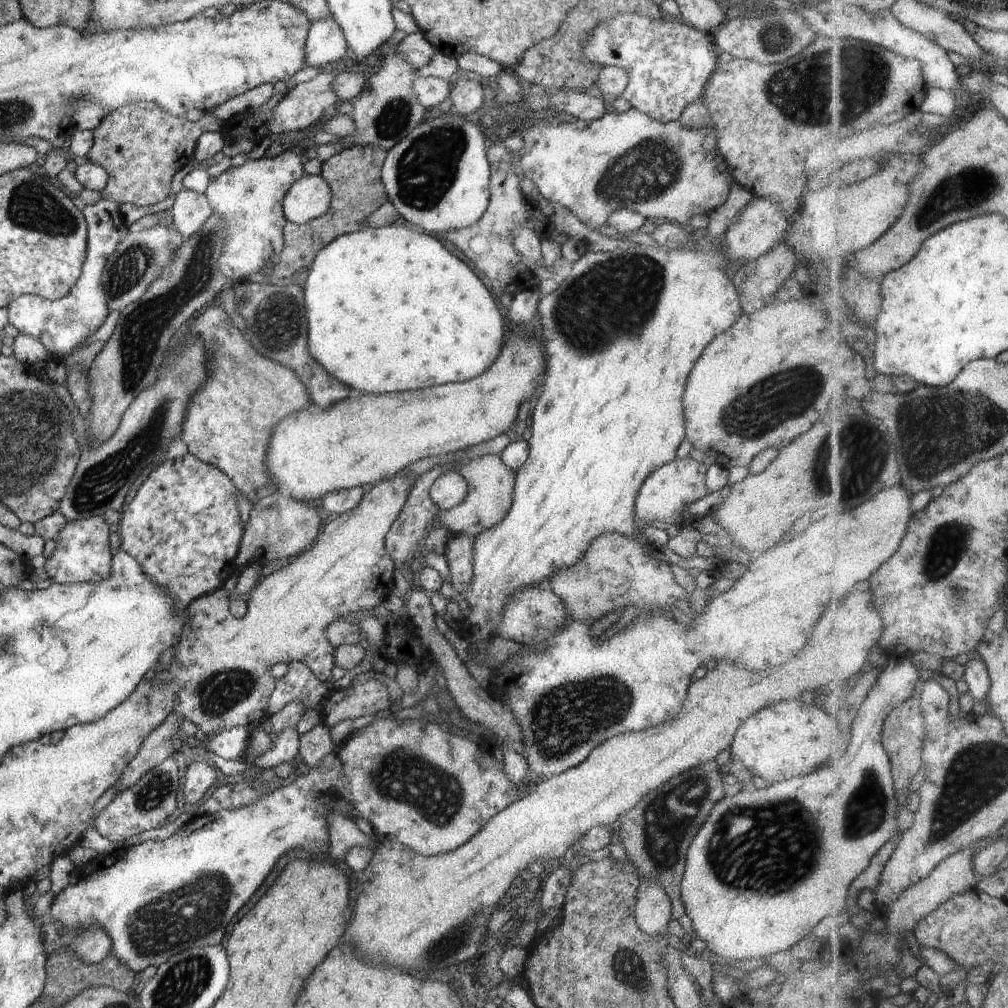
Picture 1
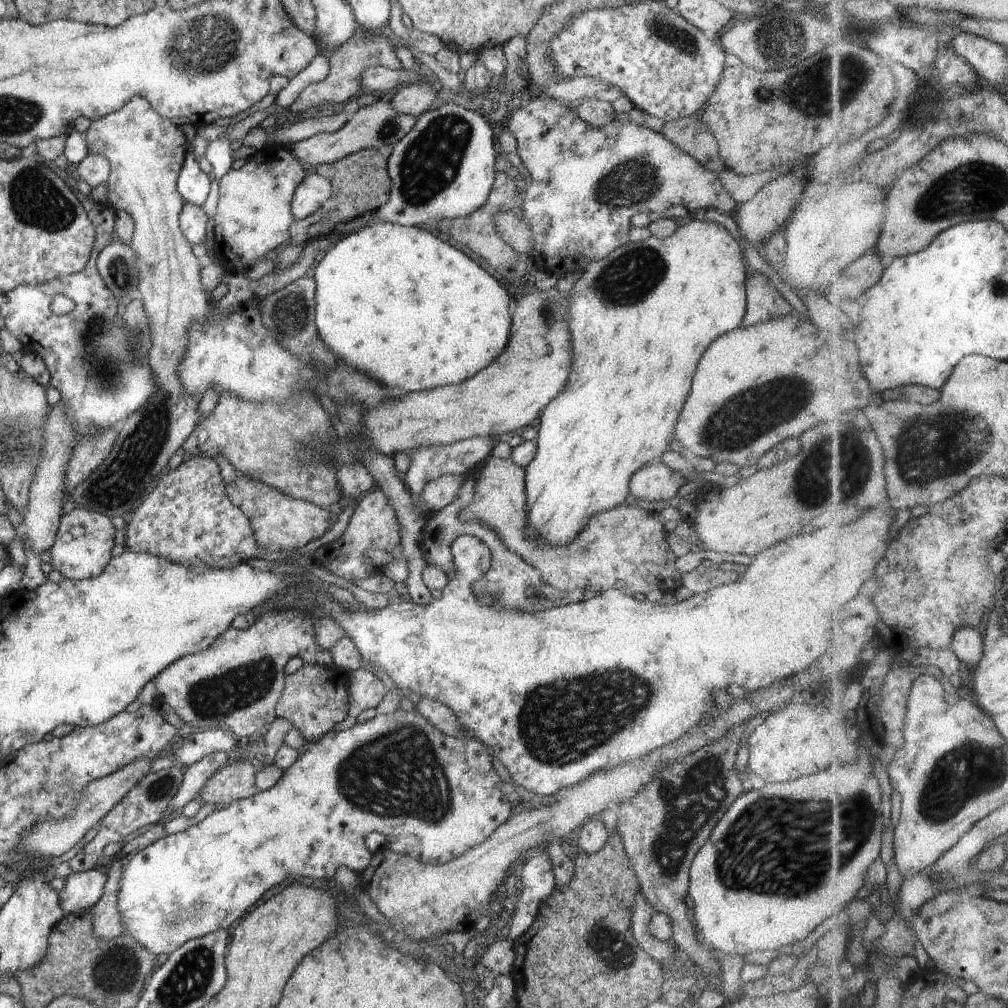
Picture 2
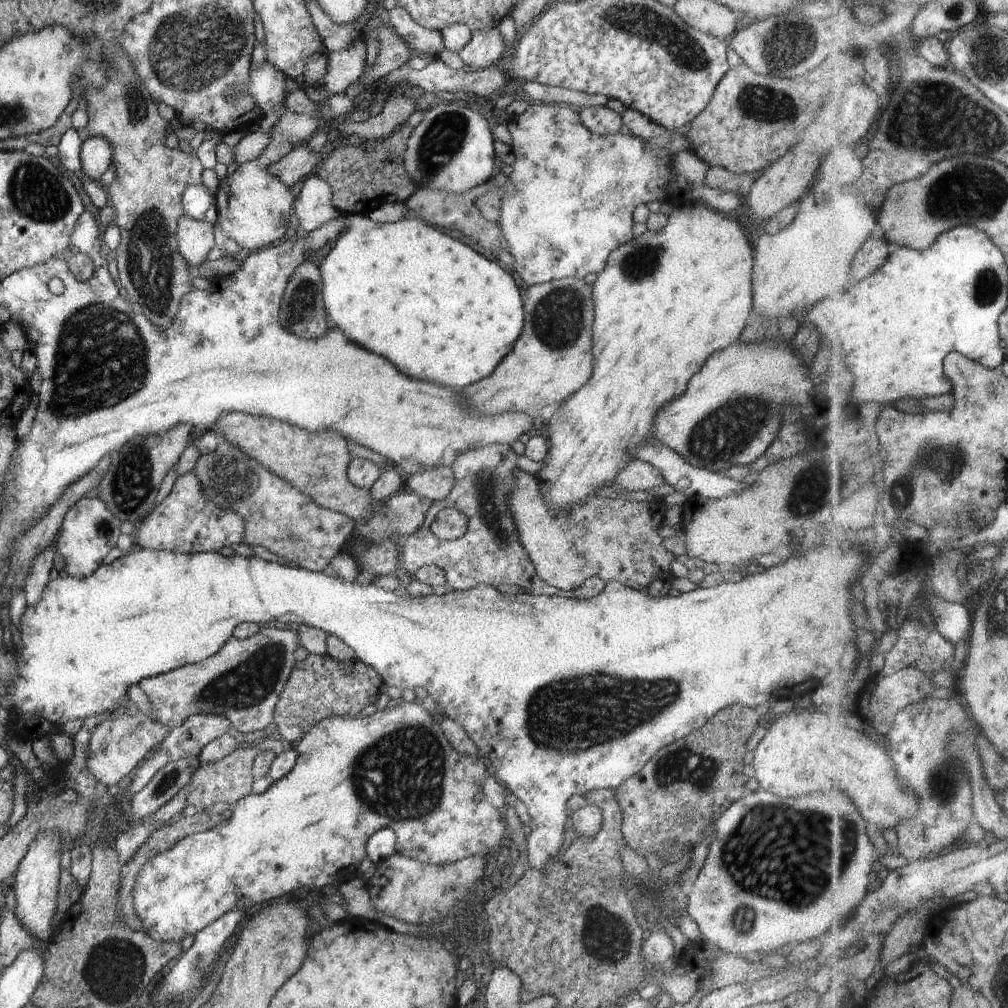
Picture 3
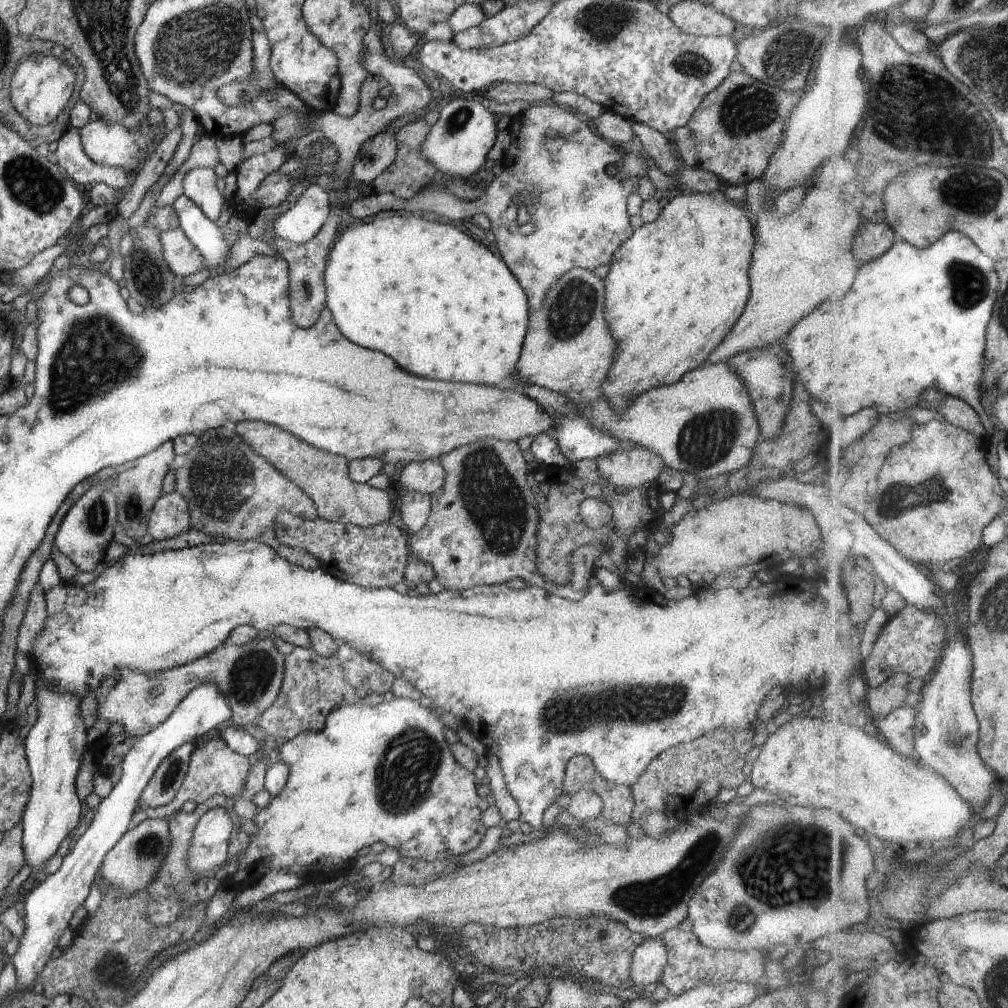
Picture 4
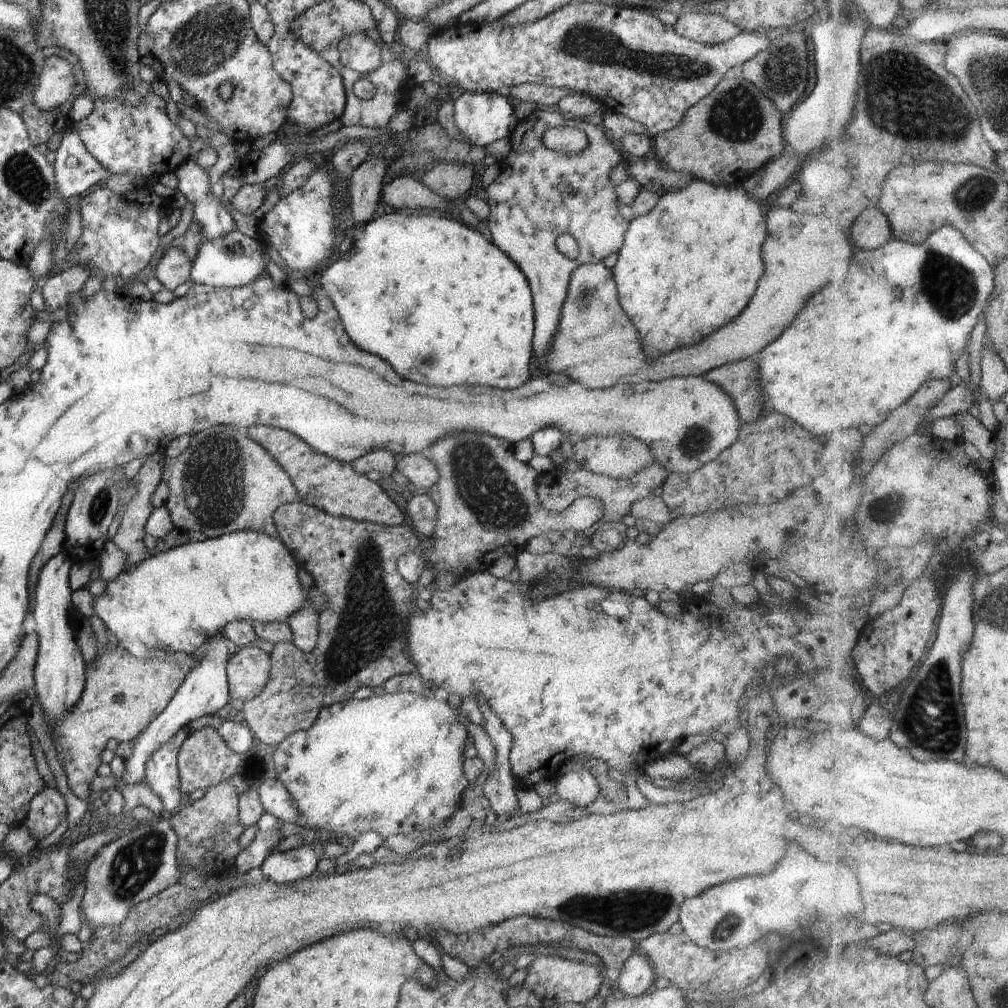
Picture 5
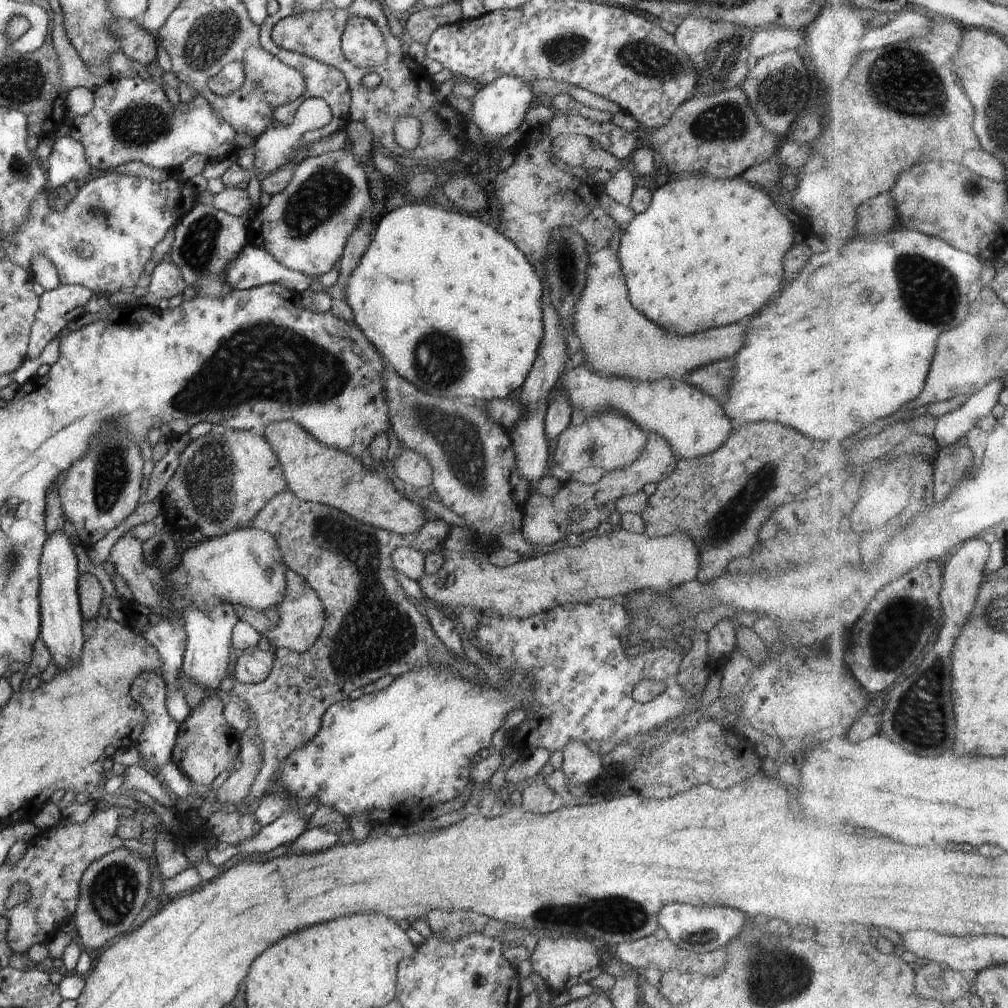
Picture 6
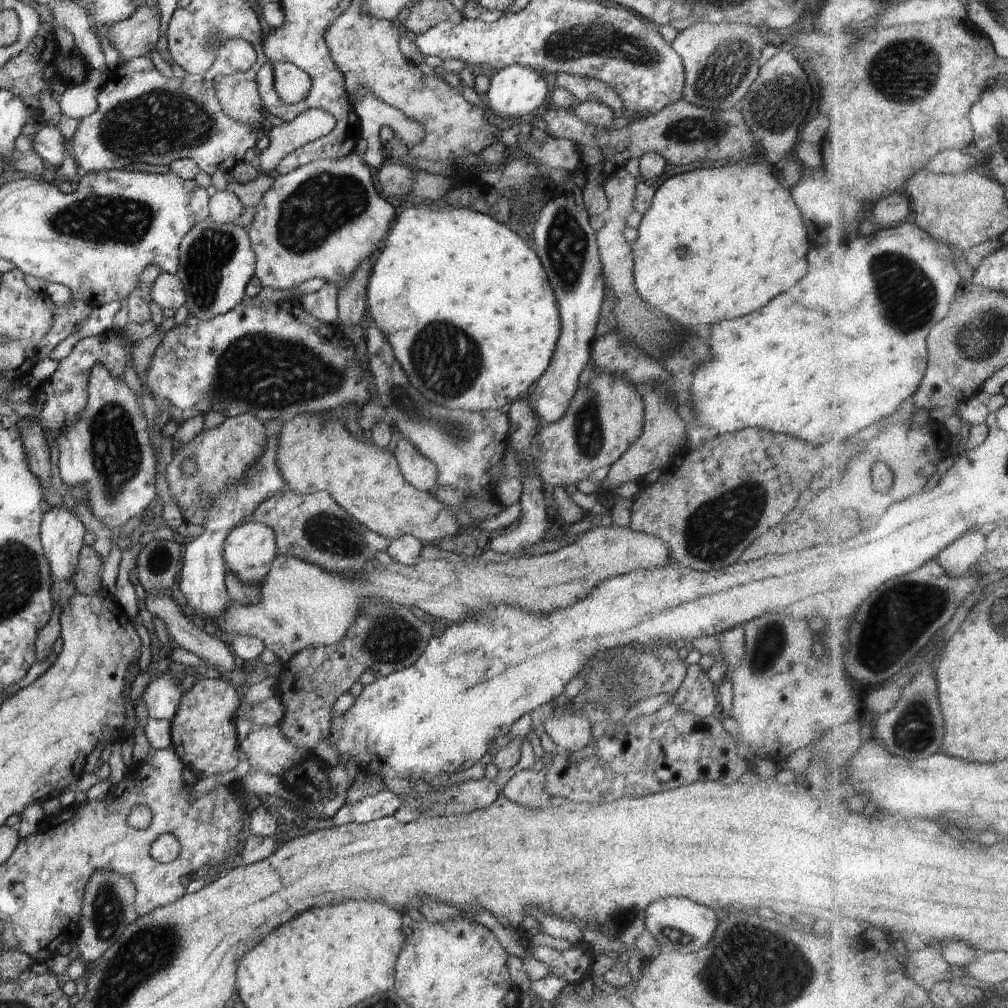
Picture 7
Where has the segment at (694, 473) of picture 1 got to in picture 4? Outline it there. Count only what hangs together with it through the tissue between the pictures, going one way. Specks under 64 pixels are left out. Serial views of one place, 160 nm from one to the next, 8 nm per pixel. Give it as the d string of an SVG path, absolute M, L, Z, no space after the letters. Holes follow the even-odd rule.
M644 447L622 448L596 459L601 478L617 488L637 489L655 483L663 463L659 456Z

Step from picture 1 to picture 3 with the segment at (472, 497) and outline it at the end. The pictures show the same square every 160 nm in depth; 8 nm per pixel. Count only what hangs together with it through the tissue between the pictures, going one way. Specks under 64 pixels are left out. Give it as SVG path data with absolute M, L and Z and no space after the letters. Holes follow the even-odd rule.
M516 468L513 472L514 484L507 494L507 506L517 528L520 544L529 554L537 575L561 591L575 591L590 577L598 577L605 583L616 581L624 586L640 590L648 588L654 580L671 582L671 564L674 555L663 545L663 538L658 534L660 518L654 516L649 502L636 502L623 496L612 499L604 496L588 497L583 503L574 505L564 513L550 513L543 503L539 491L539 479L526 471Z

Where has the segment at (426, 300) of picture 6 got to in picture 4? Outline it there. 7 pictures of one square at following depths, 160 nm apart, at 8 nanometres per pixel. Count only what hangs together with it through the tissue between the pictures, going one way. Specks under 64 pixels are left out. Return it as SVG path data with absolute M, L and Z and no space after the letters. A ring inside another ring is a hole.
M184 194L172 205L179 218L179 228L205 258L207 268L222 266L226 254L231 250L231 245L225 241L225 231L212 222L202 209ZM418 214L390 216L368 223L362 222L361 217L354 218L331 244L321 276L325 285L326 307L332 313L335 326L348 340L390 356L401 369L422 378L511 388L522 386L524 393L555 421L555 441L571 465L582 459L599 459L620 451L621 446L635 447L630 442L619 441L608 433L593 429L589 420L579 413L579 405L562 393L525 384L517 376L516 367L528 332L531 308L524 289L503 259L495 256L476 238L456 229L454 224L431 222L418 217Z

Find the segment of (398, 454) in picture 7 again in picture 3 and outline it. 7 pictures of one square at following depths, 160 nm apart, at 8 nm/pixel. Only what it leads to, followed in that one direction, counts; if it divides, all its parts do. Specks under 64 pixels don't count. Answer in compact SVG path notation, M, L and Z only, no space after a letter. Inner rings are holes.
M442 465L410 475L405 489L412 490L417 496L434 502L444 500L450 494L452 488L454 488L454 483L455 476L453 470Z

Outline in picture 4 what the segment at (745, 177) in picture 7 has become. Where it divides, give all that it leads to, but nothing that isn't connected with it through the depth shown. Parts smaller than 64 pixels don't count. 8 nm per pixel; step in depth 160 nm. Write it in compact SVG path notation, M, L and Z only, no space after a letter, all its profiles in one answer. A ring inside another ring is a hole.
M720 192L680 194L662 209L660 216L655 221L643 224L614 251L609 264L609 272L602 279L605 286L603 313L608 330L617 343L611 367L603 378L603 383L600 383L595 391L596 394L600 394L607 400L613 411L624 413L625 409L640 393L664 385L675 385L687 372L704 365L708 355L726 338L740 318L749 299L750 285L747 270L751 263L754 244L753 226L740 207L739 204L732 206L732 201Z

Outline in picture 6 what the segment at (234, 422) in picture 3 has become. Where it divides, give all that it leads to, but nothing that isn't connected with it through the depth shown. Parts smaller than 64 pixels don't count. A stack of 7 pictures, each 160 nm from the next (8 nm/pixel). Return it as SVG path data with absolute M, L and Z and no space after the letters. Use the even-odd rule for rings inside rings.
M280 421L260 431L281 462L288 490L300 500L334 507L352 518L399 535L410 535L427 523L423 506L409 494L402 496L380 470L366 470L359 458L348 456L310 436L292 421Z

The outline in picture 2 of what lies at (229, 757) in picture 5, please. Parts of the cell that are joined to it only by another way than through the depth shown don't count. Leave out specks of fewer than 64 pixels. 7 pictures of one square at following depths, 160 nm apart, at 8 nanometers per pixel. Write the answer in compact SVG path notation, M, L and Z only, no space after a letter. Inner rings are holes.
M249 757L240 758L239 762L224 766L214 773L199 792L203 804L228 806L240 799L254 796L260 790L255 783L255 774L259 765Z

